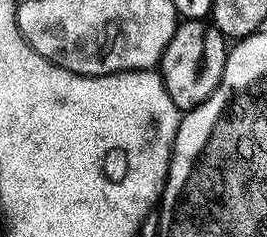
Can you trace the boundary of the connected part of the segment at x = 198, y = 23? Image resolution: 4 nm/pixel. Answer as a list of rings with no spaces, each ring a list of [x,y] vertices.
[[[183,20],[176,25],[173,36],[159,60],[158,69],[163,75],[163,86],[180,112],[199,106],[219,87],[228,53],[228,39],[224,38],[214,25],[203,20]]]

